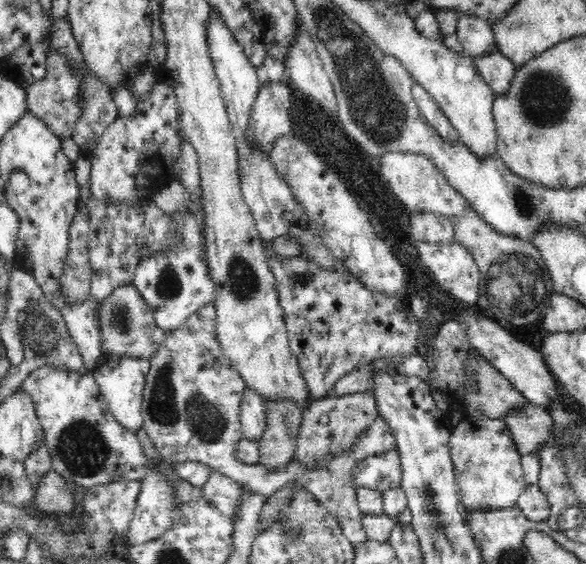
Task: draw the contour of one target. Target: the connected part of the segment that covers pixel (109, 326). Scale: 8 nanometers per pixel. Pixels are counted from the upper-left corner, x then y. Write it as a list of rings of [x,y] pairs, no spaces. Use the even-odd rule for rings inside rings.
[[[122,284],[105,297],[99,310],[96,310],[96,322],[101,339],[103,354],[119,354],[150,359],[154,352],[165,342],[166,331],[159,328],[141,293],[132,285]]]

